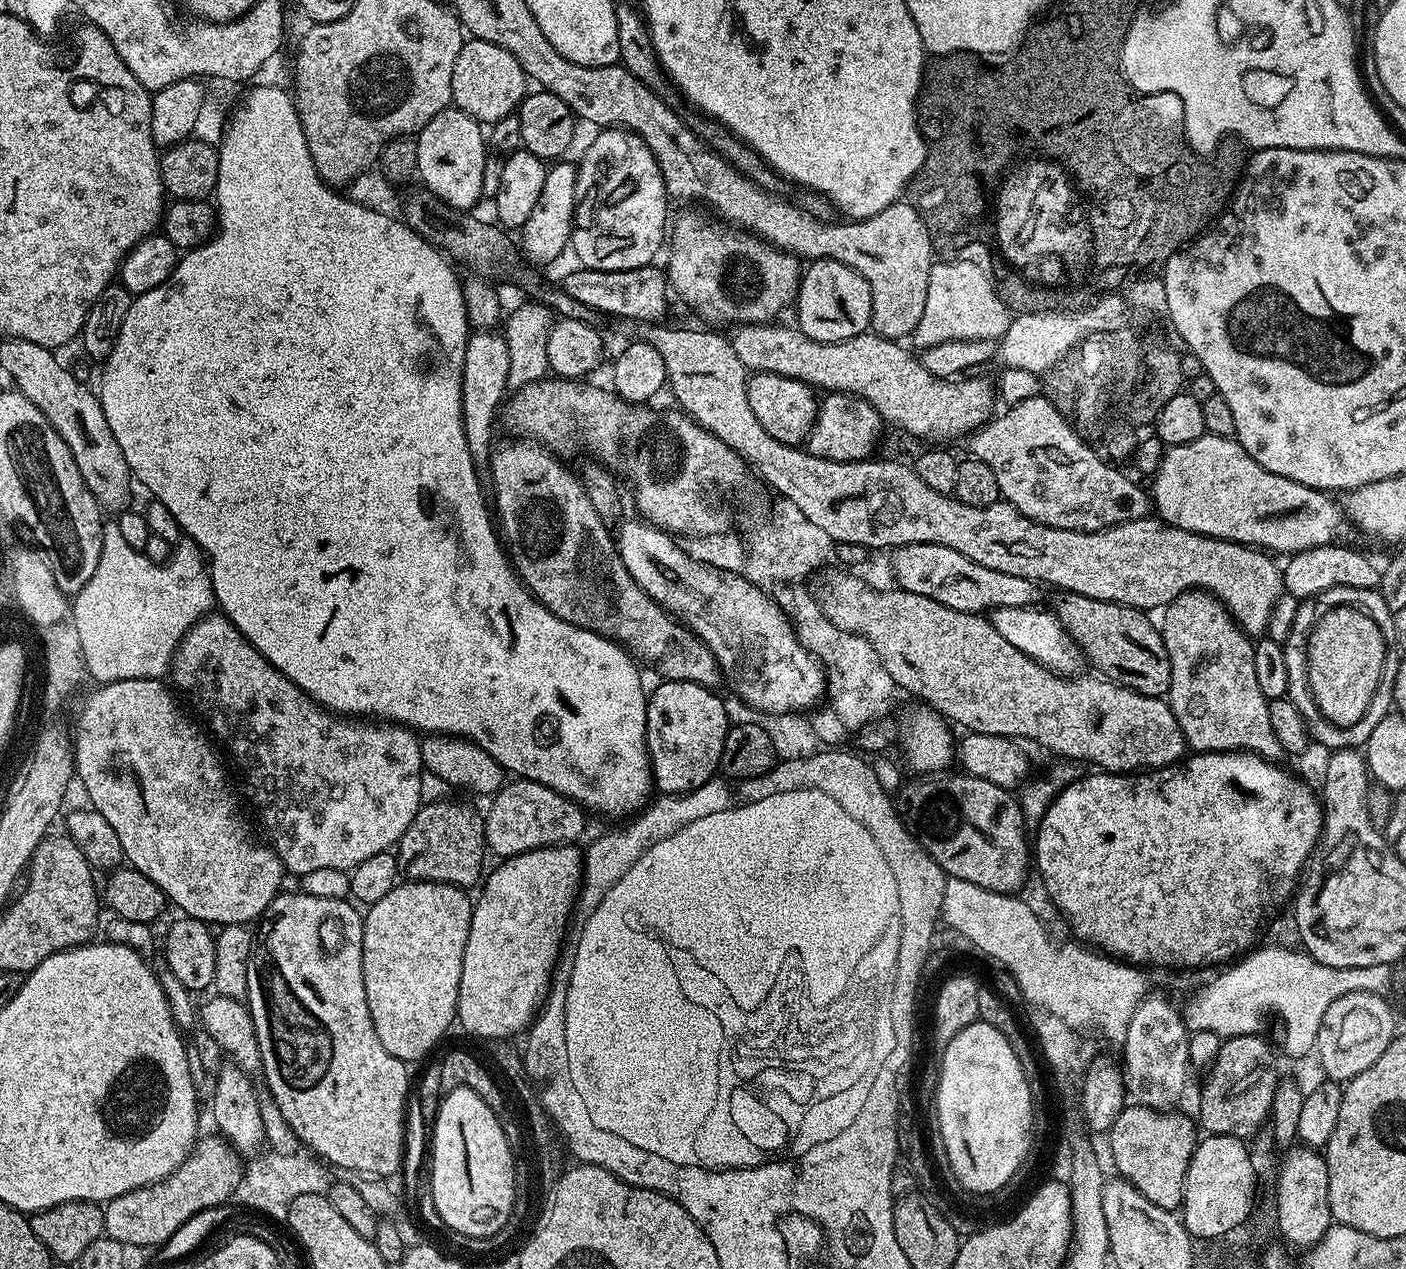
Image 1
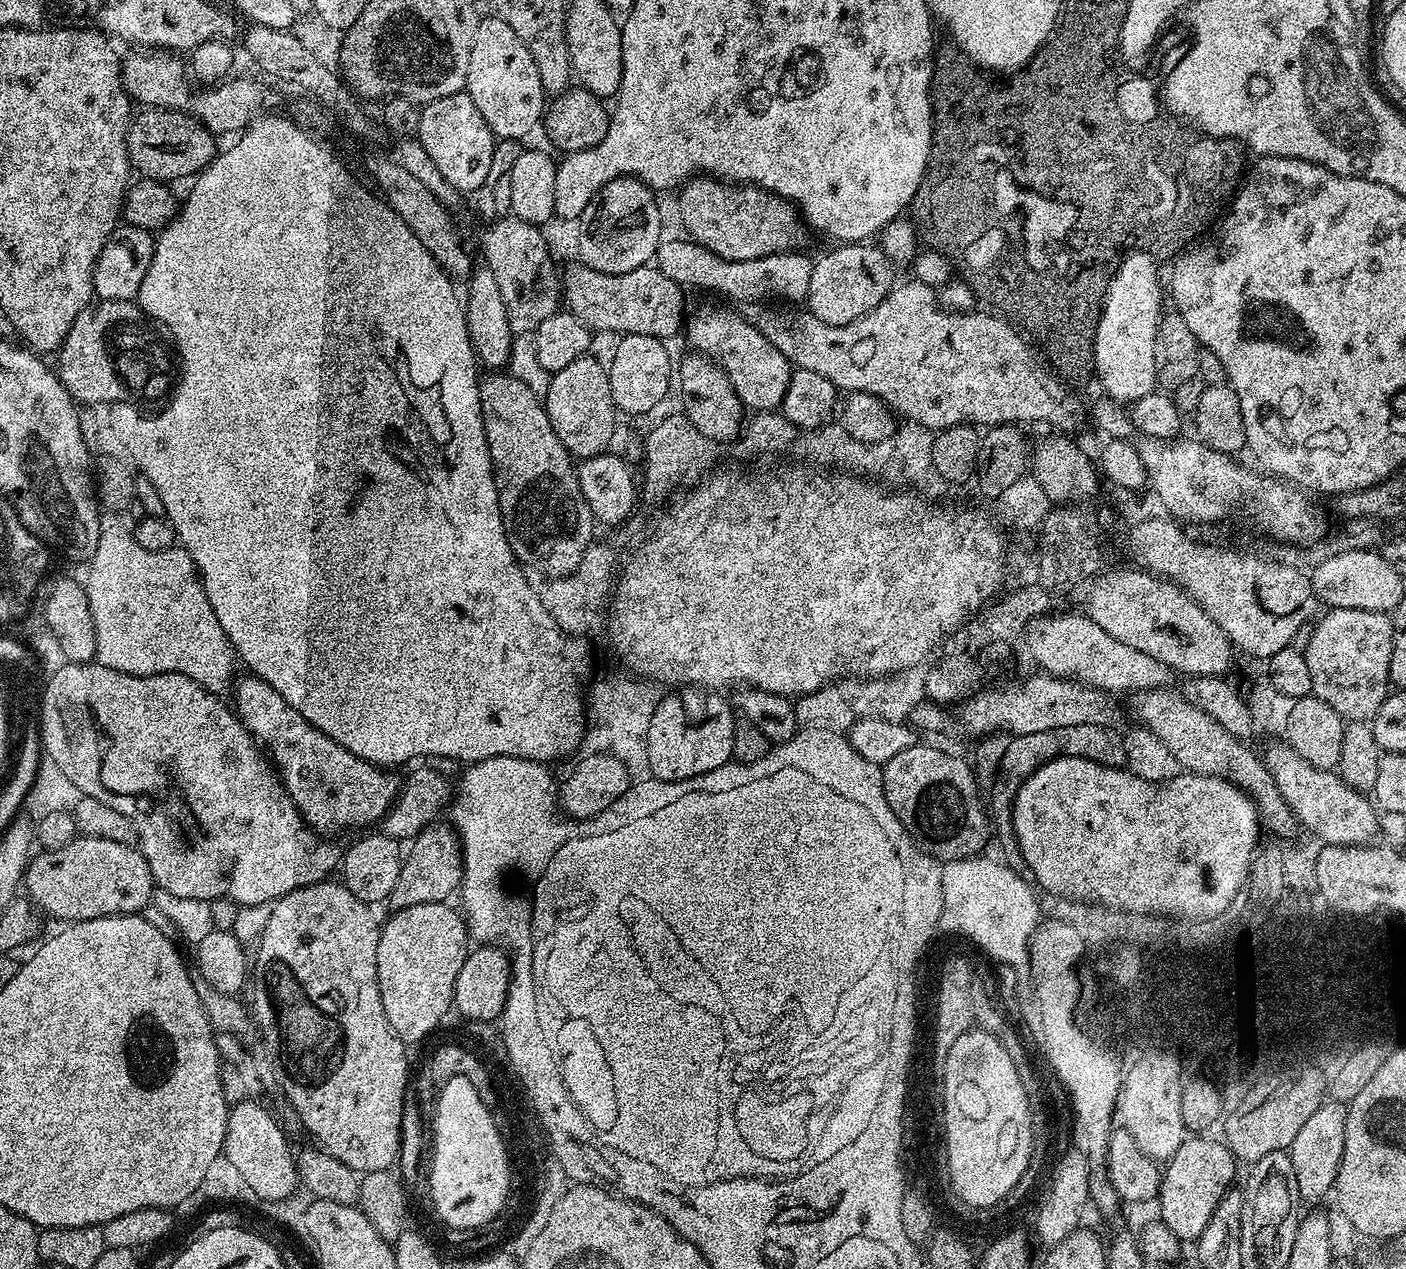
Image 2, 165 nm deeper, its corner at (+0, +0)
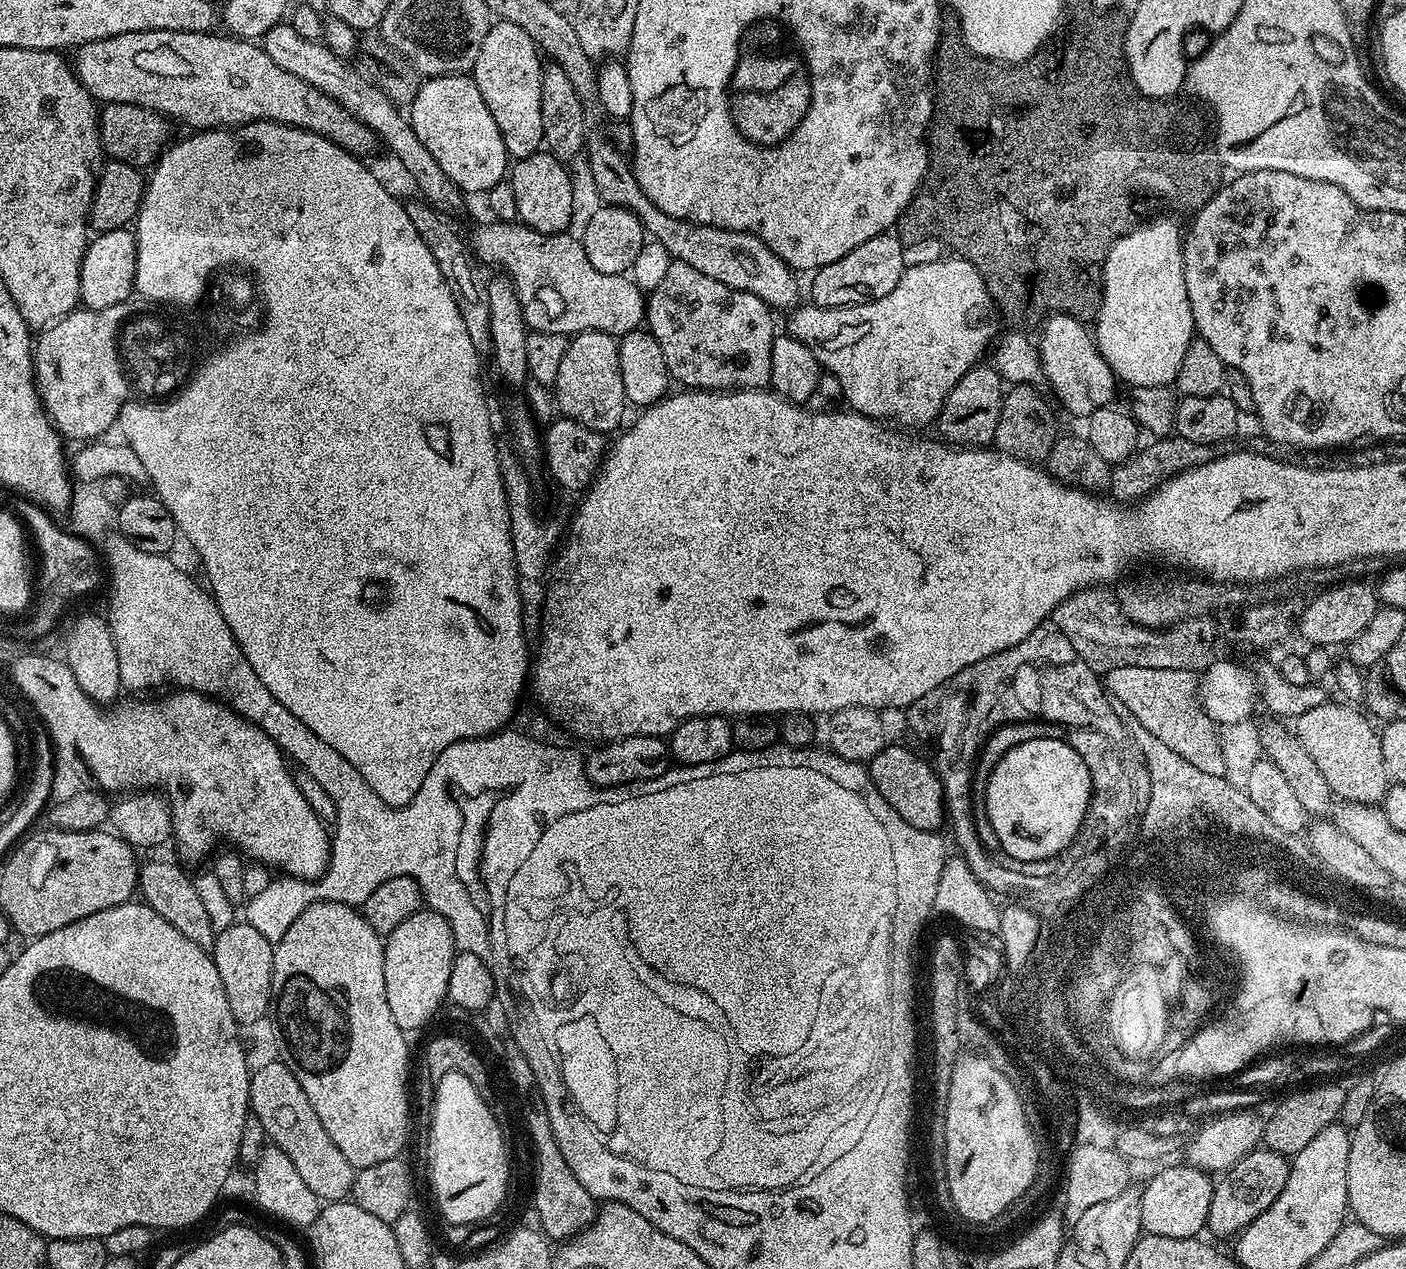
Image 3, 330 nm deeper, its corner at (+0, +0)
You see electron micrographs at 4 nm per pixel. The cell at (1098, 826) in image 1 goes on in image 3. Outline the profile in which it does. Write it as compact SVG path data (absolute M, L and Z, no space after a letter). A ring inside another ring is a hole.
M1043 736L1023 740L1001 756L986 786L986 814L990 814L990 823L994 825L999 851L1004 851L1003 855L1012 862L1034 862L1059 856L1065 851L1068 836L1072 836L1072 832L1079 832L1083 825L1091 796L1090 770L1068 744L1067 739Z

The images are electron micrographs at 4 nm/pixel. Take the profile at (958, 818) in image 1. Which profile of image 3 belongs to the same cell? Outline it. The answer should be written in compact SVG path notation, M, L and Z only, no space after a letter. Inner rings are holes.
M889 743L870 761L867 769L878 794L882 794L882 798L886 798L886 802L890 802L890 806L894 806L894 810L898 810L898 814L910 822L910 826L934 832L941 827L940 823L945 823L944 791L929 761L927 764L922 757L915 756L900 744Z

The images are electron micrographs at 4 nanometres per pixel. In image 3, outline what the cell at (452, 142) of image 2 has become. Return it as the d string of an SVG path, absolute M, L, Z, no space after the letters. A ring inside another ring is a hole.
M471 75L425 79L410 105L410 119L422 146L434 154L434 162L446 170L461 192L487 194L499 180L505 179L510 157L502 142L498 122L494 122L494 114L490 114L490 106L486 106L482 94L478 94L478 86Z

